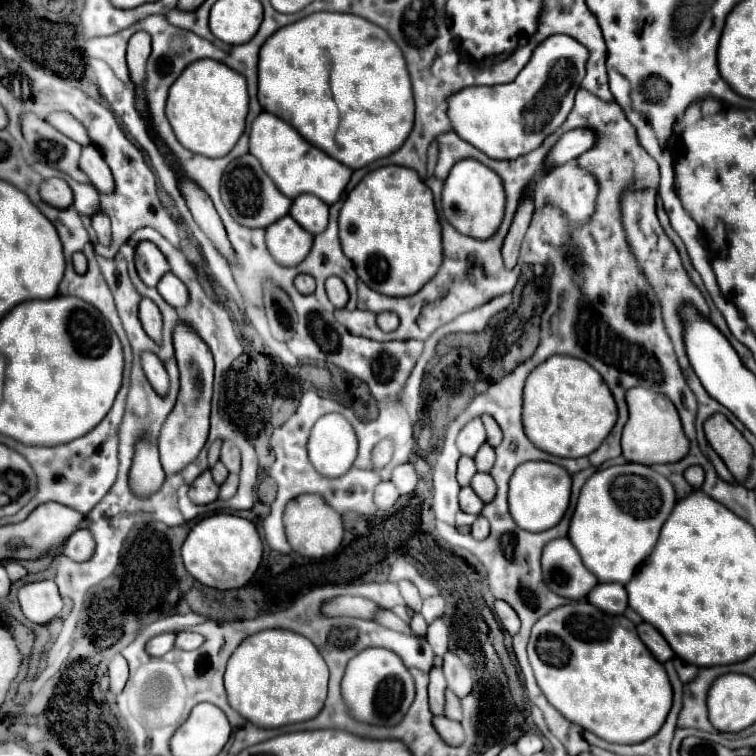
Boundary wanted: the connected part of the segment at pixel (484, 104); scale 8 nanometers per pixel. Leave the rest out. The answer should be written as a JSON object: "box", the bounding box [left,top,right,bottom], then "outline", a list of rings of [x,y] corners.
{"box":[448,34,590,160],"outline":[[[554,34],[540,42],[512,84],[468,86],[448,96],[448,118],[452,130],[496,160],[512,160],[536,150],[570,114],[574,96],[586,74],[590,52],[572,36]]]}

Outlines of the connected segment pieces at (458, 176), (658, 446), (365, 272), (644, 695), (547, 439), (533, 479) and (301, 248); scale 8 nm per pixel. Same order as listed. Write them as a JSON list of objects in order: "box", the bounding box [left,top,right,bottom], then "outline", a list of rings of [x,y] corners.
[{"box":[442,158,504,240],"outline":[[[464,158],[458,160],[448,178],[444,180],[442,188],[442,210],[446,220],[462,234],[468,234],[478,240],[490,238],[496,230],[498,224],[502,222],[504,216],[504,192],[502,192],[502,180],[486,168],[482,162],[474,158]]]},{"box":[622,388,690,464],"outline":[[[630,388],[626,392],[626,404],[628,404],[628,422],[622,430],[622,456],[628,462],[666,464],[686,456],[690,444],[682,430],[678,412],[666,396],[646,388]]]},{"box":[340,166,442,296],"outline":[[[382,166],[368,172],[348,194],[340,216],[340,244],[348,260],[356,266],[358,278],[386,296],[410,296],[418,292],[438,270],[442,262],[442,234],[430,188],[414,170],[404,166]]]},{"box":[528,602,672,744],"outline":[[[570,602],[566,606],[554,608],[542,616],[534,628],[528,642],[528,660],[534,670],[536,682],[544,692],[546,700],[570,722],[590,730],[598,738],[616,744],[642,742],[666,720],[672,704],[672,686],[666,676],[664,666],[650,654],[636,634],[636,626],[624,616],[610,616],[594,608],[588,602]]]},{"box":[522,356,616,458],"outline":[[[552,356],[526,378],[522,424],[528,440],[532,440],[538,450],[564,458],[588,456],[602,444],[614,422],[616,404],[610,390],[602,376],[580,358]]]},{"box":[508,462,570,532],"outline":[[[524,462],[510,478],[508,508],[518,528],[526,532],[542,532],[556,526],[570,504],[570,474],[552,462]]]},{"box":[266,216,312,266],"outline":[[[284,216],[266,228],[268,252],[280,266],[300,264],[308,256],[312,240],[310,232],[300,228],[290,216]]]}]

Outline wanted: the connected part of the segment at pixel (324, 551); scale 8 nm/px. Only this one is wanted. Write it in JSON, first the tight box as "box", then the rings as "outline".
{"box":[284,494,344,560],"outline":[[[302,494],[286,504],[284,530],[286,530],[286,538],[292,546],[292,550],[296,554],[300,554],[304,558],[312,558],[312,560],[334,554],[338,550],[338,546],[342,542],[342,534],[344,534],[340,514],[334,508],[330,508],[320,496],[314,496],[314,494]]]}

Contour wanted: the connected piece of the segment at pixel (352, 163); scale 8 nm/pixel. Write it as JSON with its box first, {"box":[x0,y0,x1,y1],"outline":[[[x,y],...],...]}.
{"box":[258,12,414,170],"outline":[[[318,12],[318,14],[310,14],[294,24],[288,24],[280,30],[276,30],[266,42],[264,46],[260,48],[260,60],[258,60],[258,102],[260,106],[282,118],[284,122],[290,122],[292,128],[296,128],[296,132],[300,132],[300,136],[314,144],[316,148],[324,150],[328,156],[332,156],[334,160],[346,164],[348,168],[356,170],[356,168],[362,168],[378,158],[384,158],[384,156],[390,156],[392,152],[396,152],[406,136],[410,134],[410,128],[414,124],[414,100],[412,100],[412,86],[410,86],[410,76],[406,72],[406,62],[404,62],[404,56],[400,52],[400,48],[390,40],[388,32],[382,30],[380,26],[368,22],[366,18],[362,16],[356,16],[356,14],[340,14],[340,12]]]}

